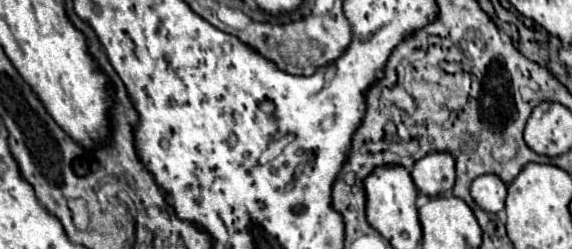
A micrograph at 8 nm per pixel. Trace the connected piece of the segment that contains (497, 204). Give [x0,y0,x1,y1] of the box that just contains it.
[471,175,507,213]

